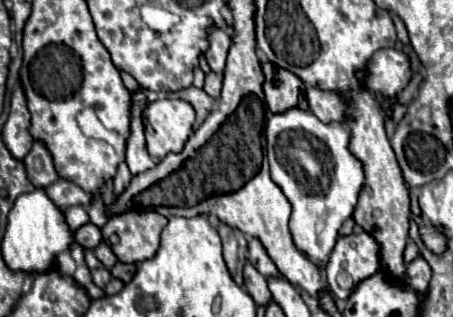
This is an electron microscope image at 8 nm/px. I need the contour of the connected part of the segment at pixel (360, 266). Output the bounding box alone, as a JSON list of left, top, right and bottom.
[326,232,380,300]

